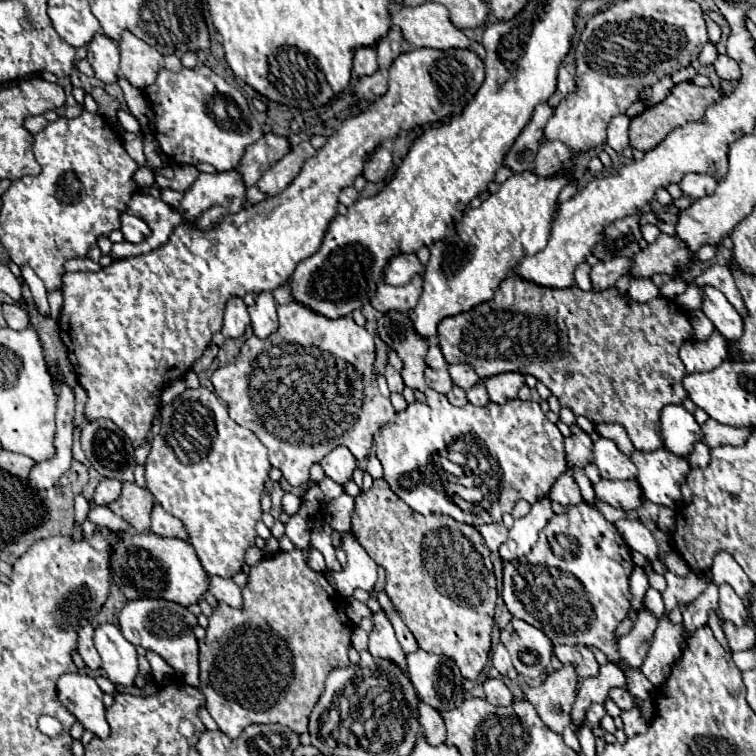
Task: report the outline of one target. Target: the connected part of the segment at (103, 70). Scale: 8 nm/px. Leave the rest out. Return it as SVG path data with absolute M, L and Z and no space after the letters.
M96 34L96 38L88 44L88 62L100 82L116 84L120 64L120 52L116 42L112 42L104 34Z

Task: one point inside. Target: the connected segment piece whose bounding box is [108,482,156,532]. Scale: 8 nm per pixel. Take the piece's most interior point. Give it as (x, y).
(135, 504)

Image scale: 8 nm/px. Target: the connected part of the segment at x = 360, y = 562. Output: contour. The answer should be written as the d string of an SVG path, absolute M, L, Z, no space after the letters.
M352 536L342 538L342 546L348 554L348 562L344 566L344 572L335 573L327 577L332 586L336 586L338 594L342 597L351 597L356 588L362 588L366 592L374 590L374 584L378 580L378 566L376 562L366 554L366 550L356 542L348 540Z

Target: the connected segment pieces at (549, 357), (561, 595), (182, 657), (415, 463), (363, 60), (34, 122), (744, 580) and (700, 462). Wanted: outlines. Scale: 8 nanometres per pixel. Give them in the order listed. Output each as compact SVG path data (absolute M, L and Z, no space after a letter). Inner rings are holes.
M512 274L502 282L502 288L492 300L482 302L464 314L444 318L438 326L438 346L448 364L468 364L480 378L490 378L502 372L532 374L558 398L560 406L572 408L576 416L584 416L594 424L622 424L640 452L652 452L664 444L660 438L660 410L668 404L682 404L688 396L682 386L686 368L678 358L678 350L686 340L692 340L688 312L680 310L668 298L666 304L662 296L644 304L632 304L628 294L618 296L614 286L598 292L584 292L578 286L540 290L540 286L532 286L532 282L524 282L524 278L512 278Z
M580 504L580 506L566 506L564 514L554 514L554 518L546 524L540 534L540 540L530 550L528 556L520 558L516 564L504 566L504 590L502 600L506 608L512 612L514 618L520 618L538 630L544 630L552 642L576 646L584 644L588 648L596 646L608 658L608 662L622 664L618 642L614 636L616 626L628 616L632 610L630 600L630 574L634 570L632 552L616 526L604 518L598 508Z
M140 598L140 600L130 600L122 608L120 616L120 630L126 640L132 640L134 646L148 648L156 654L160 654L178 674L180 680L184 680L190 686L200 686L198 674L198 640L192 632L192 628L198 624L196 616L188 612L188 608L182 608L180 604L168 602L168 600L158 600L158 598Z
M426 390L426 402L424 402L424 404L422 404L422 402L414 402L414 404L410 404L410 406L408 406L408 408L406 408L406 410L404 410L404 412L398 412L398 414L396 414L396 420L394 420L394 424L388 424L388 426L384 426L384 428L380 428L380 432L378 432L378 434L376 434L376 436L374 436L374 444L376 444L376 456L378 456L378 460L380 460L380 462L382 462L382 466L384 466L384 474L386 474L386 482L388 482L388 484L390 484L390 488L392 488L392 490L394 490L394 492L396 492L396 496L398 496L398 498L402 498L402 500L404 500L404 502L406 502L406 504L408 504L408 506L410 506L410 508L414 508L414 510L416 510L416 512L420 512L420 514L432 514L432 512L438 512L438 514L446 514L446 516L452 516L452 518L454 518L454 520L456 520L456 522L464 522L464 524L470 524L470 526L480 526L480 524L490 524L490 522L502 522L502 516L504 516L504 514L506 514L506 512L512 512L512 508L514 508L514 504L516 504L516 502L518 502L518 500L528 500L528 502L534 502L534 500L536 500L536 498L540 498L540 494L544 494L544 490L550 490L550 488L552 488L552 482L556 482L556 474L560 474L560 470L564 470L564 466L566 466L566 460L564 460L564 436L562 436L562 434L560 434L560 430L558 430L558 428L556 428L556 424L552 424L552 422L550 422L550 420L548 420L548 418L546 418L546 414L544 414L544 412L542 412L542 408L540 408L540 404L536 404L536 402L532 402L532 400L526 400L526 402L524 402L524 400L520 400L520 398L514 398L514 400L508 400L508 402L506 402L506 404L494 404L494 402L490 402L490 404L488 404L488 406L480 406L480 408L478 408L478 406L472 406L472 404L466 404L466 406L462 406L462 408L456 408L456 406L452 406L452 404L450 404L450 402L448 402L448 400L446 400L446 396L444 396L444 394L438 394L438 392L434 392L434 390ZM460 458L462 458L462 466L460 466L460 468L462 468L462 470L466 470L466 478L468 478L468 474L470 474L470 476L472 476L472 474L476 474L476 478L480 478L480 474L478 474L478 470L480 470L480 468L482 468L482 476L484 476L484 474L488 474L488 492L486 492L486 494L484 494L484 490L482 490L482 496L478 496L478 494L476 494L476 496L474 496L474 498L472 498L472 500L462 500L462 486L464 486L464 484L462 484L462 482L460 482L460 478L458 478L458 476L454 476L454 474L450 474L450 472L446 472L446 468L444 468L444 466L448 466L448 464L450 464L450 462L460 462Z
M372 46L356 48L356 54L354 54L354 74L356 76L370 76L376 70L378 70L376 50Z
M30 116L24 126L26 126L26 130L28 130L30 134L38 134L46 124L48 124L48 120L46 120L44 116Z
M728 552L716 554L710 572L712 572L714 584L724 584L724 582L730 584L740 598L744 598L752 590L750 578L746 576L746 572L740 568L740 564Z
M702 440L694 446L694 452L688 456L688 460L690 460L692 466L706 466L708 458L710 458L710 446L704 444Z

